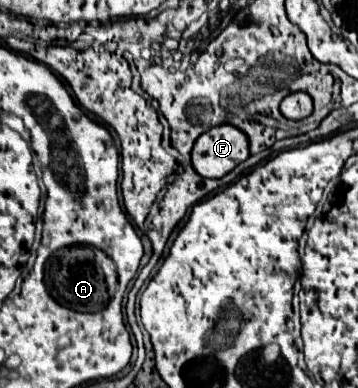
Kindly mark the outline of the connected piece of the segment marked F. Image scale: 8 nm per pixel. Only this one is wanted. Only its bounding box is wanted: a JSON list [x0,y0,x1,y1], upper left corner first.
[192,124,248,178]

